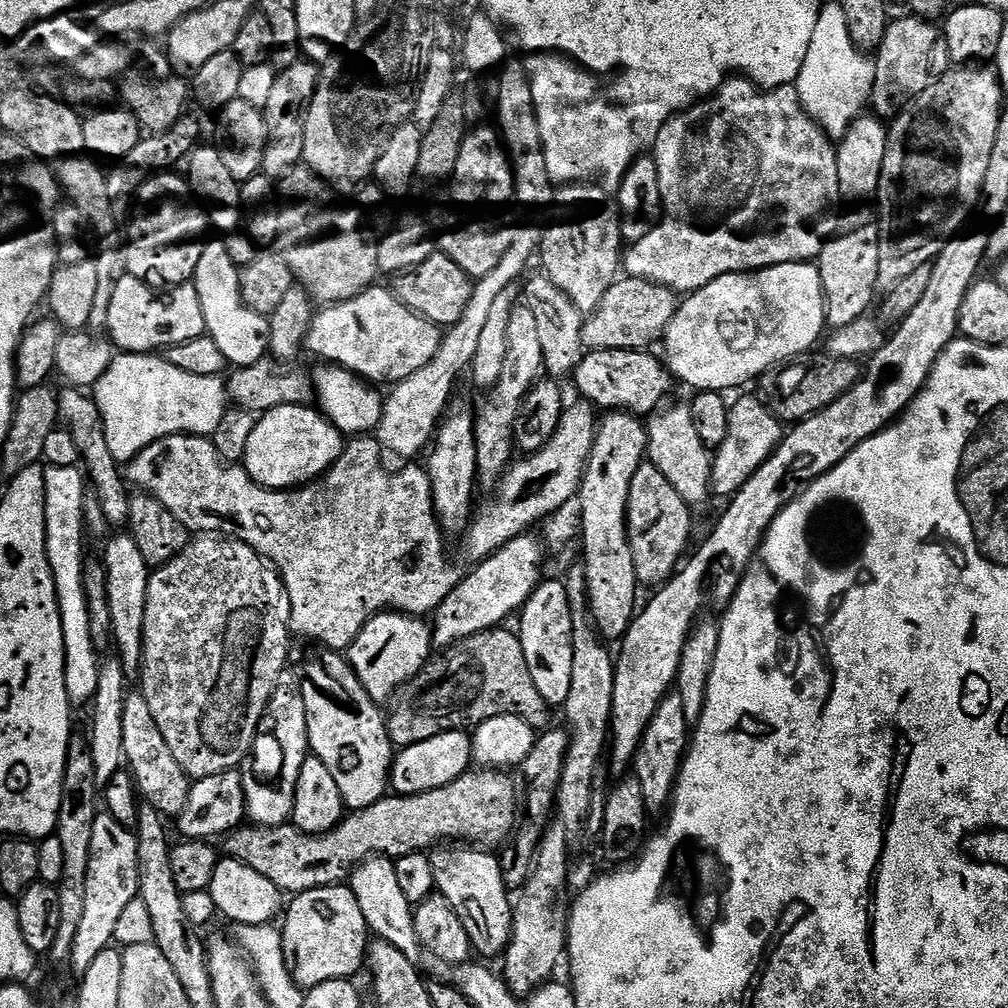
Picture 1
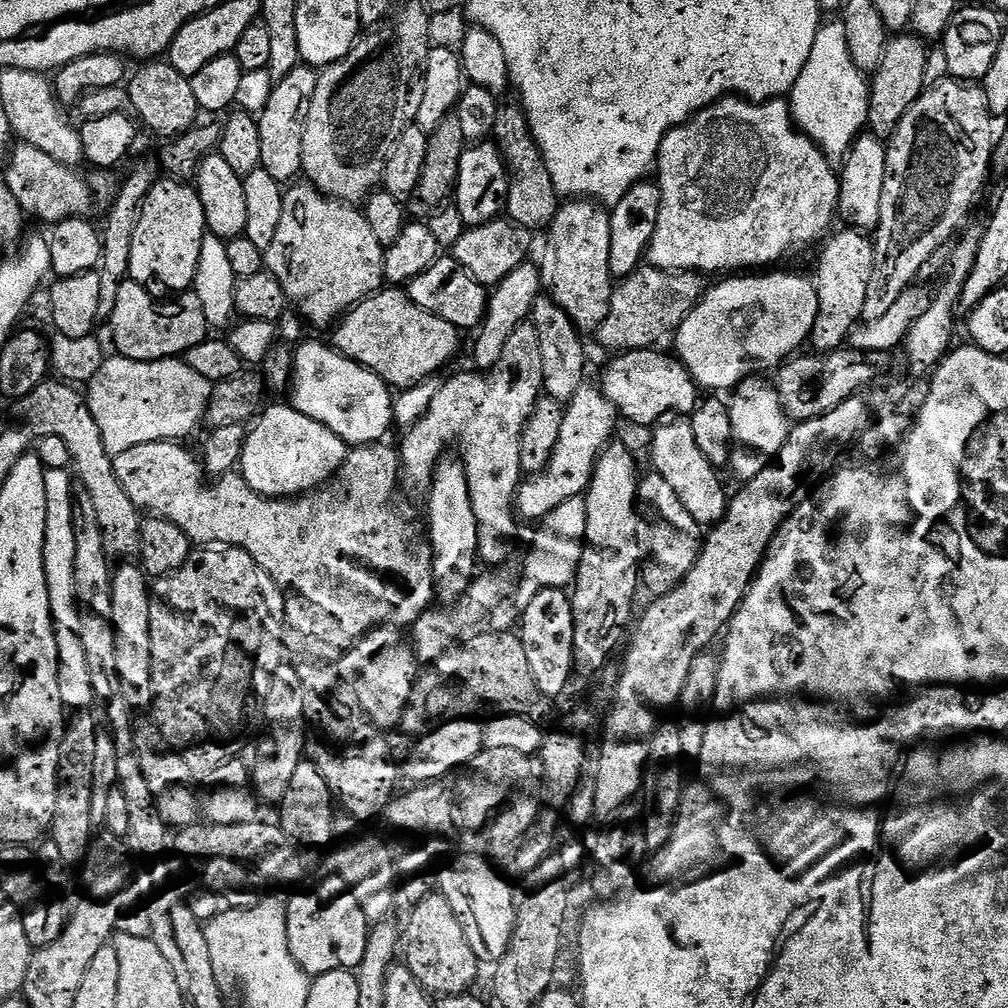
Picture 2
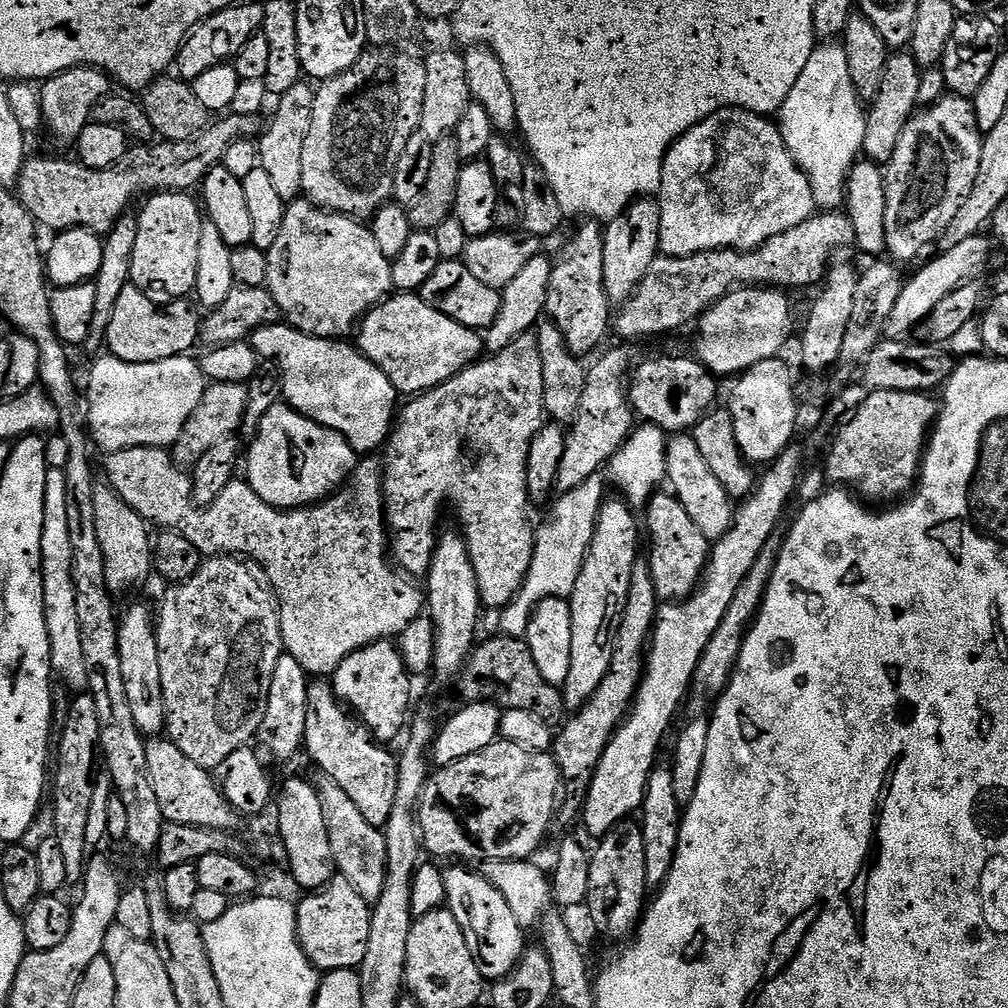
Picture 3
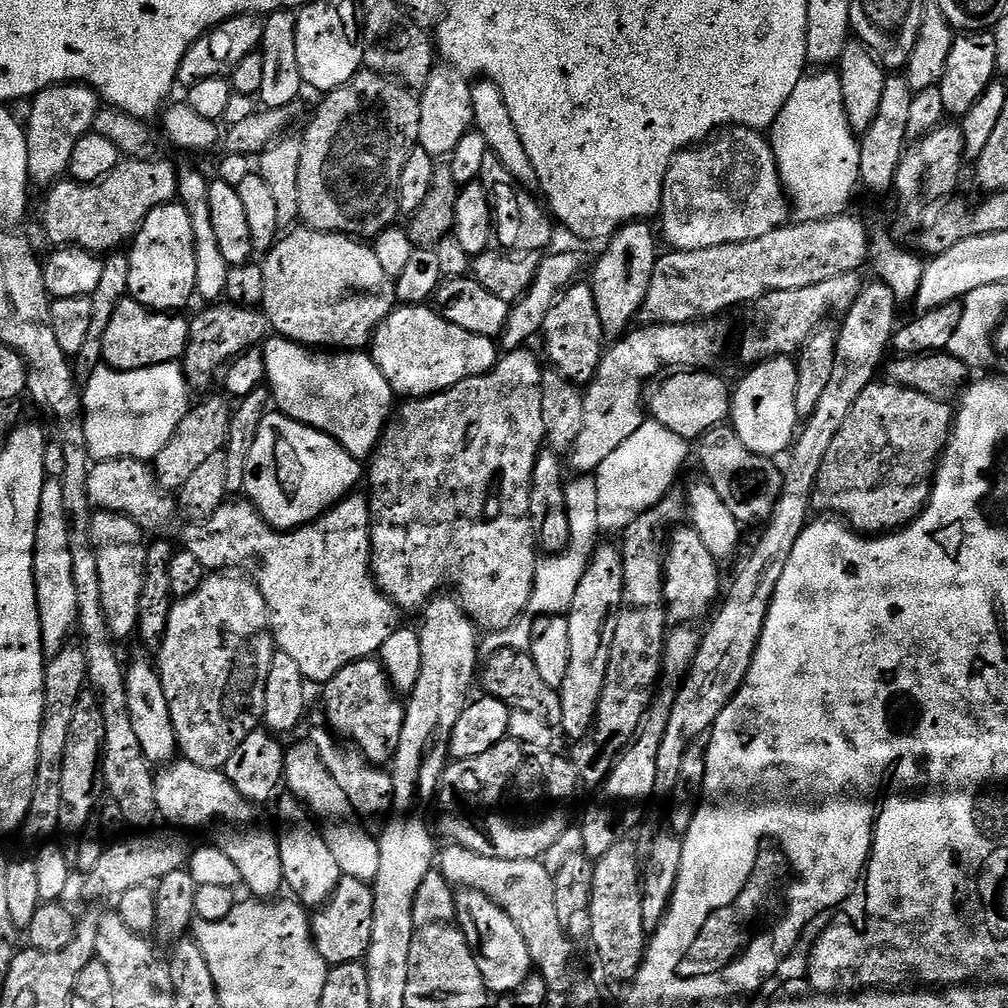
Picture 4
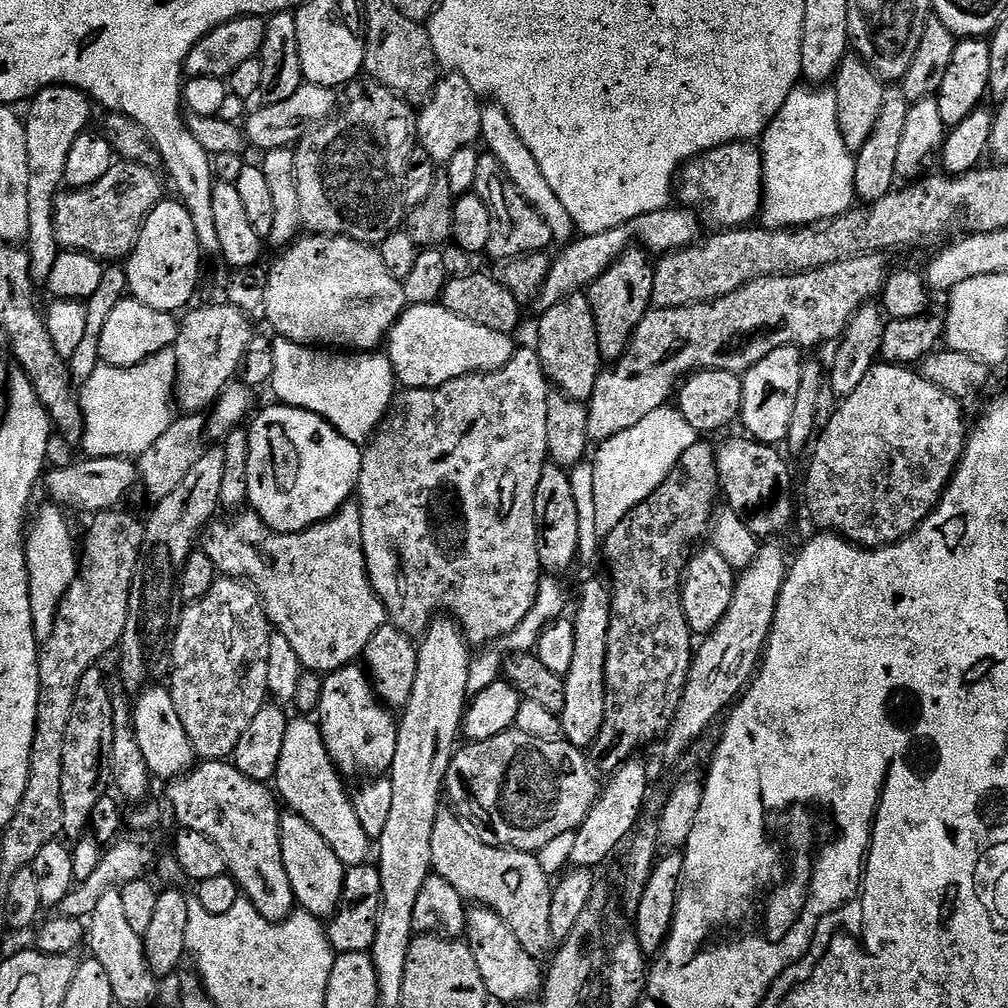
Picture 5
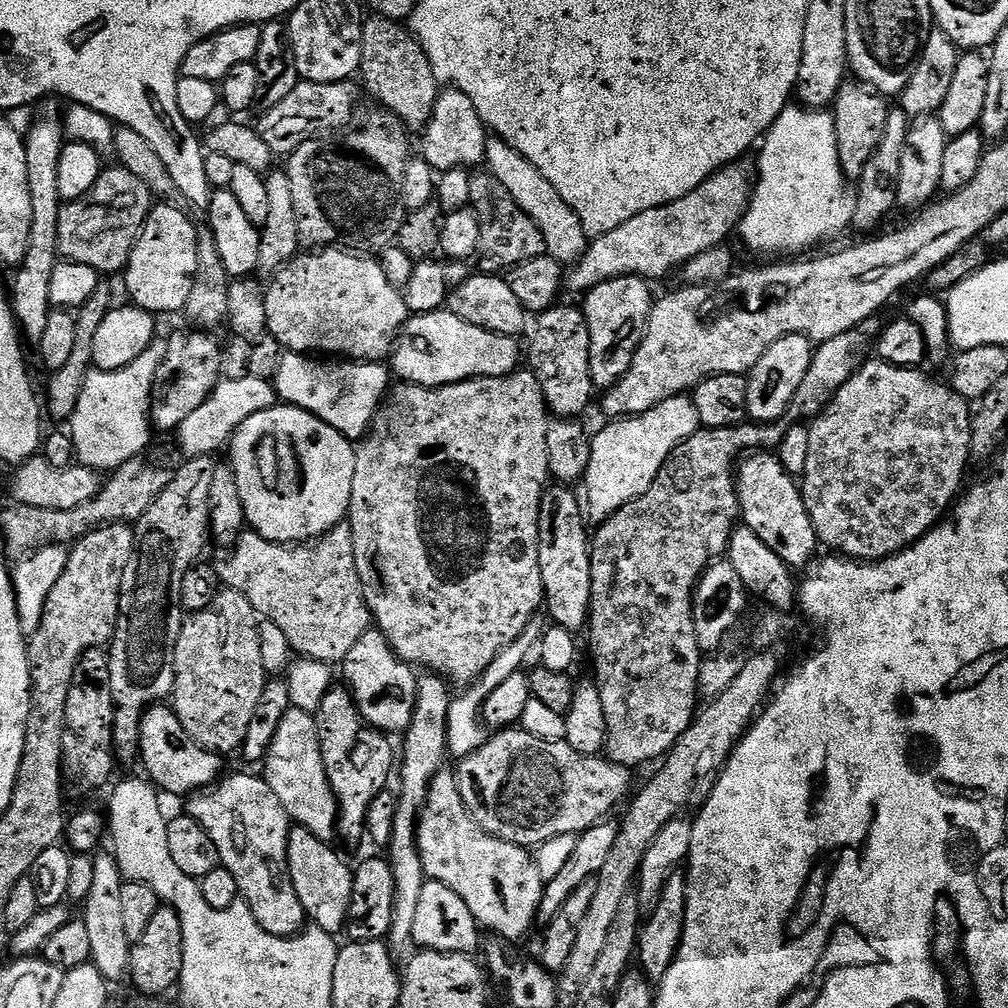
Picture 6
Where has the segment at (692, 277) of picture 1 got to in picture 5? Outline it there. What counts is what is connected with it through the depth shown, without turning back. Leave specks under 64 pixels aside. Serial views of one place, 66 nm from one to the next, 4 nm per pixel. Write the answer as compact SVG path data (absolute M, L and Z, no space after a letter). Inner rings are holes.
M752 142L723 144L689 161L678 178L678 200L683 207L699 213L712 230L739 230L751 225L752 219L761 215L764 202L761 149Z

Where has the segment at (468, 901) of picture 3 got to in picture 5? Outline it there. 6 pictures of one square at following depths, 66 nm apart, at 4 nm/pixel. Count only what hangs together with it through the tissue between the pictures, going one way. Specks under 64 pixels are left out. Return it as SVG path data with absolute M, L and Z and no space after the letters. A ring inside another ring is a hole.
M472 906L468 908L468 926L466 929L466 943L474 954L474 962L478 962L478 970L482 974L482 982L486 982L486 990L493 1001L501 1000L504 1004L516 1004L541 995L544 986L545 973L542 971L541 961L535 960L515 937L515 932L494 910L487 907Z

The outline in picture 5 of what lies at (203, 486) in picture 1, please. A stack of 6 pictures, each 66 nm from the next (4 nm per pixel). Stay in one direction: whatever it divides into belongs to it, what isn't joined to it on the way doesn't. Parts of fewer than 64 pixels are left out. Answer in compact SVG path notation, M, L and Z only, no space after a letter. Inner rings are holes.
M93 456L83 459L77 459L65 468L52 468L43 477L42 488L48 491L47 499L65 510L85 508L88 514L119 509L123 505L120 503L131 494L132 487L134 489L137 487L137 465L131 459L123 456L115 456L114 458ZM349 502L343 504L335 516L314 525L312 528L308 528L304 532L274 532L266 527L264 521L251 510L241 511L233 516L236 517L232 521L217 519L209 524L202 533L202 550L214 562L217 573L224 578L235 578L241 582L247 582L256 589L260 601L264 604L264 612L268 615L268 623L272 625L275 631L282 634L282 638L288 639L294 654L298 654L298 658L304 663L305 669L309 673L327 674L339 668L345 668L347 664L359 661L364 655L370 638L374 638L374 634L378 634L378 630L382 625L389 623L388 612L384 608L384 603L373 592L372 583L366 570L366 558L362 550L362 514L360 513L359 503Z

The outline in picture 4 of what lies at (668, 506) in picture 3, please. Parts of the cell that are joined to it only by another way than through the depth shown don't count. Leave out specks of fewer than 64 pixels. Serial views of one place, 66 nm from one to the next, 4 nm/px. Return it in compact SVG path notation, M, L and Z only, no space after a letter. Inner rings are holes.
M680 526L671 533L664 557L664 602L673 621L696 622L692 620L700 620L713 611L722 596L720 568L716 564L719 564L718 557L708 549L706 542L702 542L695 528Z

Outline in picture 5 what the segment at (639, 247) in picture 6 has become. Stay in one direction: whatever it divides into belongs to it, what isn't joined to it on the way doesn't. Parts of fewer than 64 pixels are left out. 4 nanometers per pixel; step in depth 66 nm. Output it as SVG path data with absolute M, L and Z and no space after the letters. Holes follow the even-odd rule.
M669 206L661 212L651 212L645 216L639 216L631 220L629 224L623 224L614 230L606 230L602 234L581 235L579 239L569 243L561 251L565 252L560 257L555 257L552 260L552 268L548 272L540 295L534 301L534 308L537 308L537 313L542 314L546 310L558 306L558 302L567 296L574 296L581 290L587 290L593 282L602 278L602 274L606 274L606 270L610 270L612 263L619 256L623 256L629 246L639 246L652 254L655 252L671 254L681 252L684 248L691 248L697 243L698 237L696 235L700 232L700 226L702 228L701 221L695 211L683 206Z

